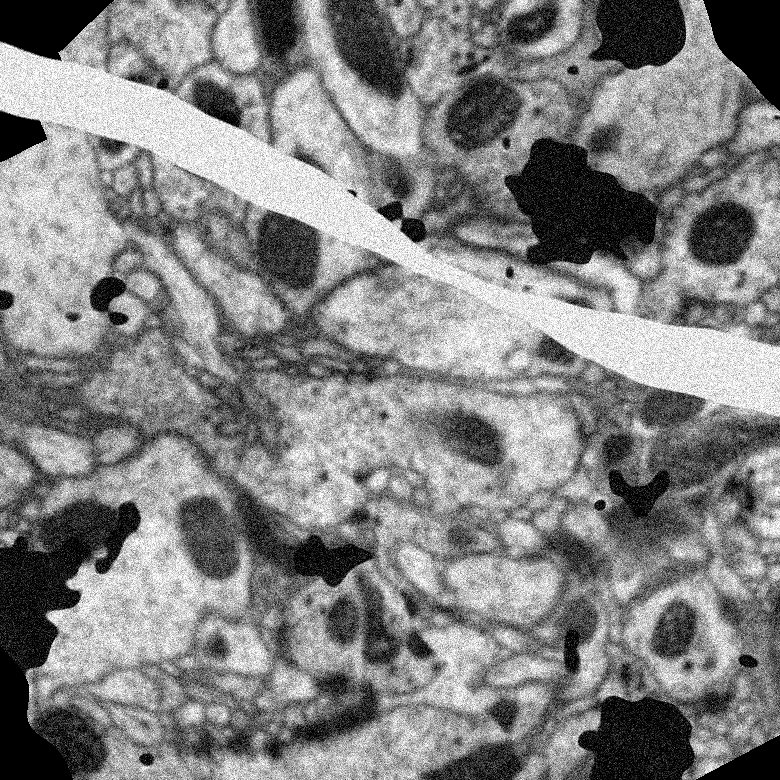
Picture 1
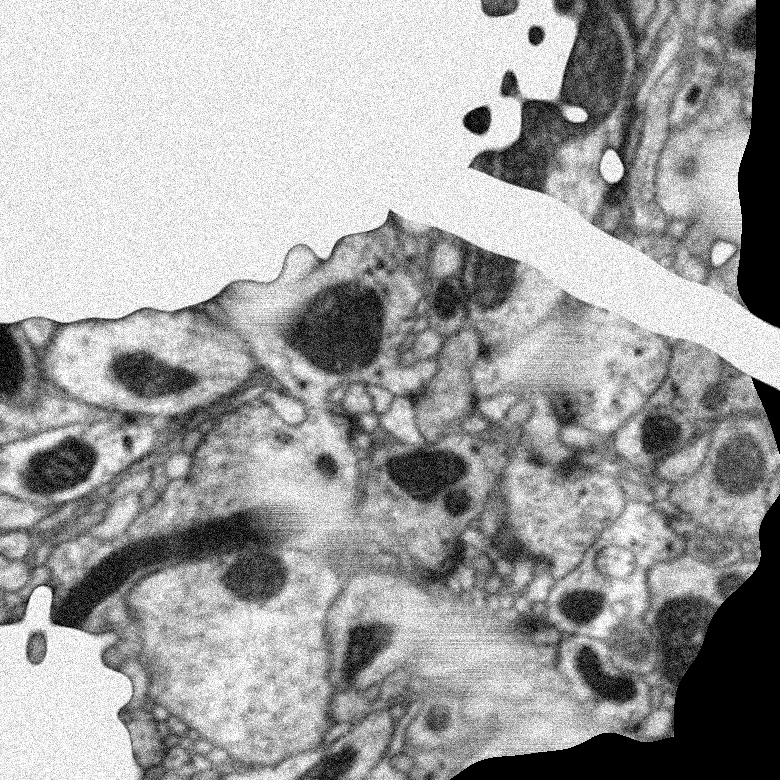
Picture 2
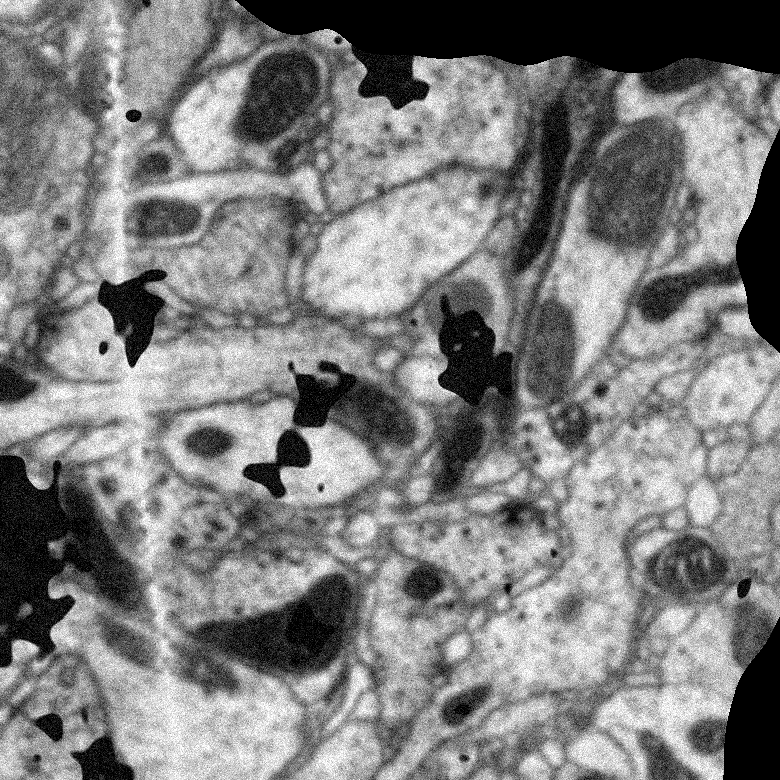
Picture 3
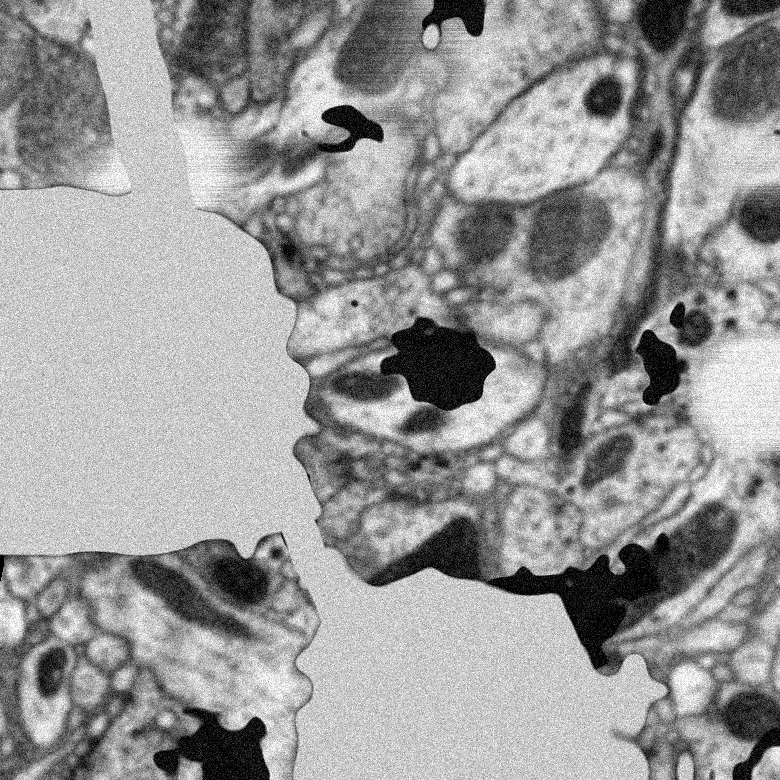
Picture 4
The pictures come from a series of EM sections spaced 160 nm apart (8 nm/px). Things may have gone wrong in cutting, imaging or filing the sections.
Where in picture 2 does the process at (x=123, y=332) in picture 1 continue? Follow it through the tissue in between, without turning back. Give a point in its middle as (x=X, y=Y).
(x=10, y=575)

